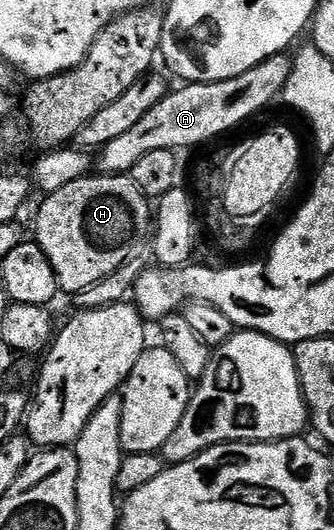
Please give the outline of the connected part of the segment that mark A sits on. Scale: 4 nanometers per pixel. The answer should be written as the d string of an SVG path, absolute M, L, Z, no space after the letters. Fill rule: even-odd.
M282 54L267 58L259 66L247 70L230 80L211 82L210 84L186 83L178 92L166 91L159 106L151 106L143 119L135 122L131 130L119 134L119 138L111 138L105 148L100 149L100 171L105 174L128 174L139 158L151 154L151 150L182 150L193 148L196 144L205 144L224 132L240 126L244 120L261 112L273 99L280 97L287 86L287 78L291 78L293 56Z

